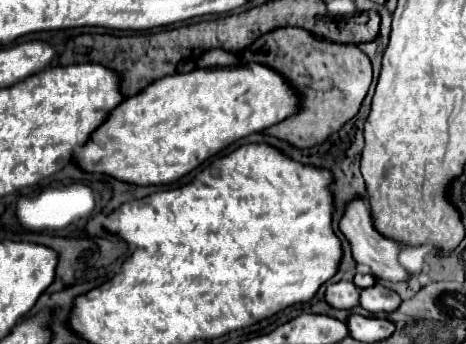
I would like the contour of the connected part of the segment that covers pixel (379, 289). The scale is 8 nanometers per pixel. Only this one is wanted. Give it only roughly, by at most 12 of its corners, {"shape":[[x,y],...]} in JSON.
{"shape":[[380,283],[362,289],[360,305],[372,313],[396,311],[400,295]]}

